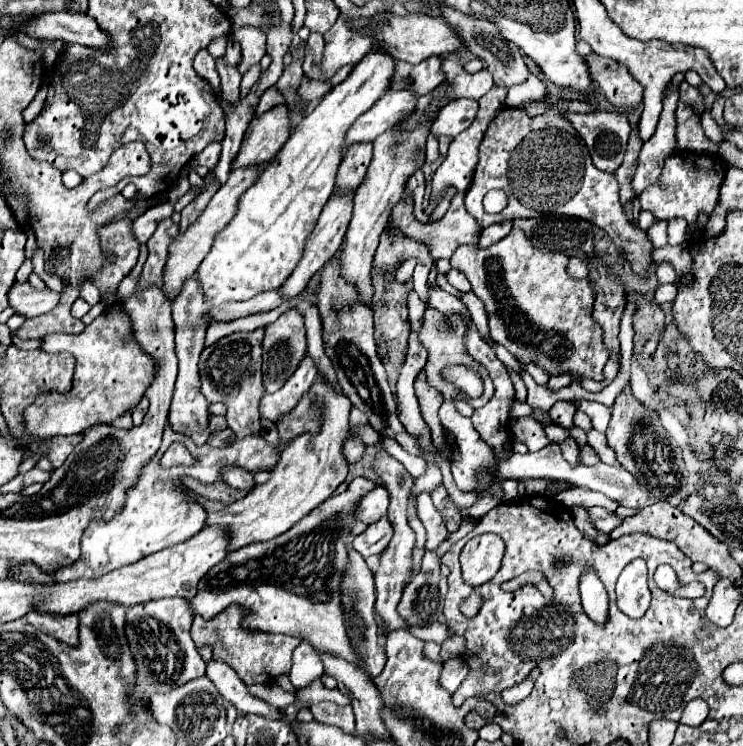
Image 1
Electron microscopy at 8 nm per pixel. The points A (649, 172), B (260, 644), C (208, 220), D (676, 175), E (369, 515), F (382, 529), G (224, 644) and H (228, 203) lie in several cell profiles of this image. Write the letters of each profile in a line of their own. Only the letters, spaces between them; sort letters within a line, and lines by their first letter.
A
B G
C H
D
E
F

